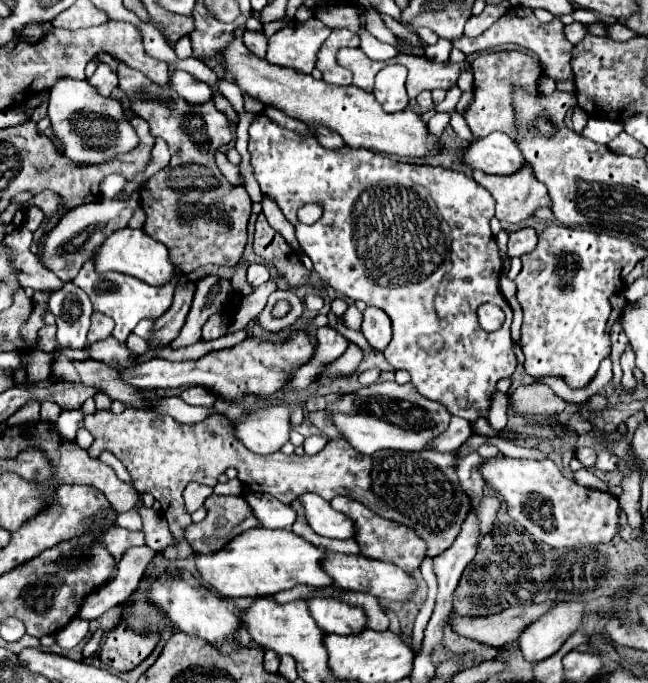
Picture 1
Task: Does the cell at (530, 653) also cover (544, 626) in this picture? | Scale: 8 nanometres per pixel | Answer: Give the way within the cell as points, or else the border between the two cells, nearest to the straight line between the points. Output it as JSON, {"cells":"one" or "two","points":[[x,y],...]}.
{"cells":"one","points":[[541,642]]}

